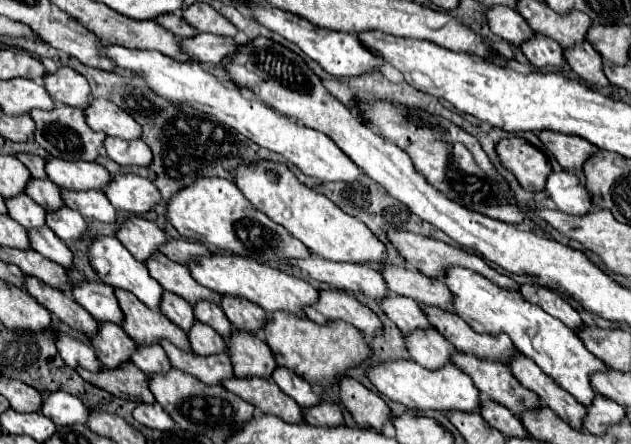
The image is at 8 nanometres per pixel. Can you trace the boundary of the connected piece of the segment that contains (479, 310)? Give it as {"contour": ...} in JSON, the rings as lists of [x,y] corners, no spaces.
{"contour":[[[449,268],[445,284],[455,294],[455,314],[459,314],[475,332],[489,336],[505,332],[523,356],[531,358],[551,380],[555,380],[563,390],[567,390],[577,402],[581,402],[583,406],[593,404],[595,388],[591,386],[591,376],[595,372],[605,372],[607,366],[597,356],[593,356],[585,348],[581,338],[573,334],[565,324],[545,314],[539,306],[525,302],[525,298],[521,298],[519,292],[499,288],[485,276],[467,268]]]}

